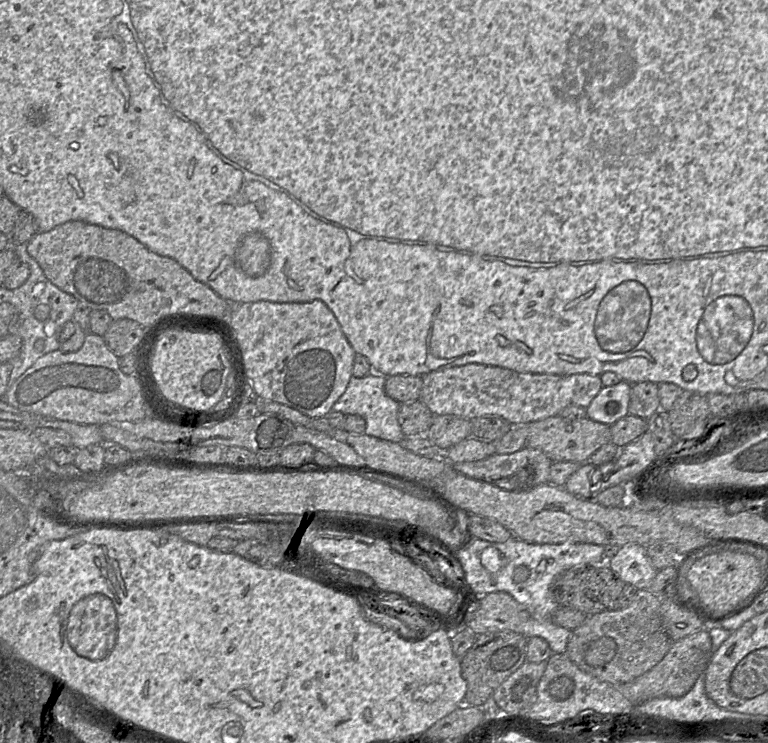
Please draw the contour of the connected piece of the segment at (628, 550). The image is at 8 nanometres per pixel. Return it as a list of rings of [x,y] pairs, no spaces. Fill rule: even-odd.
[[[636,543],[621,546],[618,553],[608,560],[608,567],[637,590],[650,589],[658,573],[647,555],[646,547]]]

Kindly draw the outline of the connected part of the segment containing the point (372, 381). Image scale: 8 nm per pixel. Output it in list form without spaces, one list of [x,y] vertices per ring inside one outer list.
[[[371,372],[362,378],[352,376],[345,392],[334,403],[332,411],[341,412],[344,415],[359,415],[366,421],[366,435],[401,443],[406,437],[398,422],[400,403],[385,393],[385,379],[386,377],[375,372]]]

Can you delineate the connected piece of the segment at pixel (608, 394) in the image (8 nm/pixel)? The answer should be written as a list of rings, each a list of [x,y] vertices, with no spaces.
[[[621,381],[603,386],[586,408],[587,417],[608,426],[629,414],[632,384]]]

